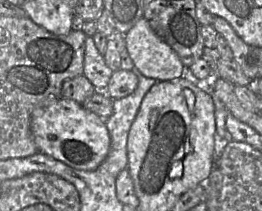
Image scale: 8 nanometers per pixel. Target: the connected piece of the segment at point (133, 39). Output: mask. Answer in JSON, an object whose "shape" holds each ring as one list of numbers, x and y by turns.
{"shape":[[143,17,125,35,126,50,135,69,157,81,184,77,187,68,176,52,161,39]]}

